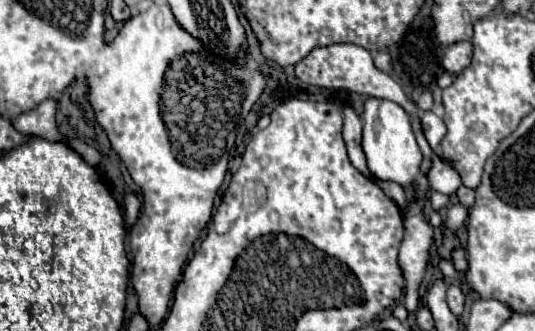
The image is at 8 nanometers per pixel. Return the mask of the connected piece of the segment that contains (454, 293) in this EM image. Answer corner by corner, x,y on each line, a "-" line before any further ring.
457,283
449,285
449,289
447,289
447,303
449,303
449,309
453,311
453,315
461,315
463,313
465,295
463,295
463,291
461,291
461,287

